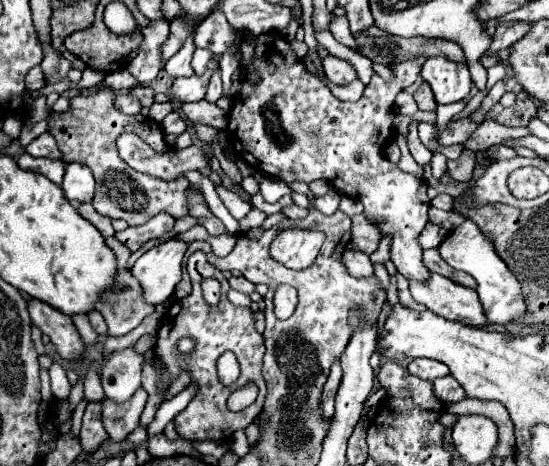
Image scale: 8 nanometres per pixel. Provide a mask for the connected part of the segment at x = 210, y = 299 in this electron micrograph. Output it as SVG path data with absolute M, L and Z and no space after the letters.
M206 280L202 282L202 292L204 292L204 300L208 306L216 306L218 298L220 298L220 284L216 280Z

